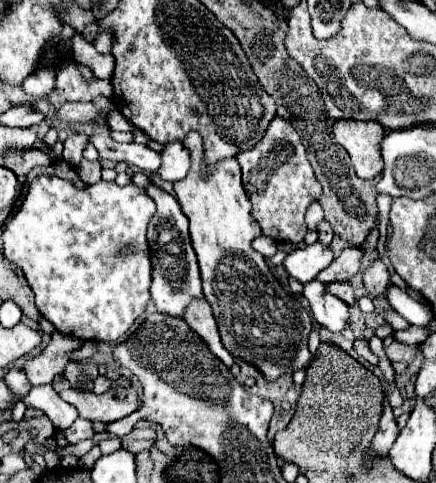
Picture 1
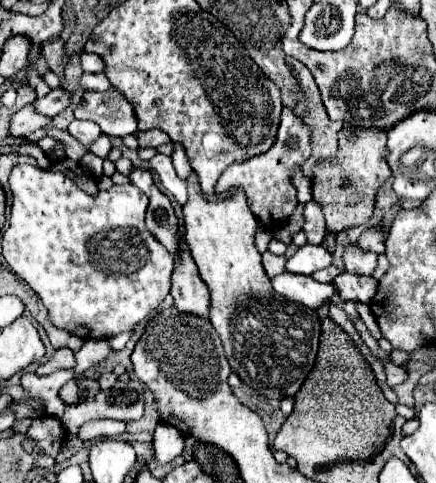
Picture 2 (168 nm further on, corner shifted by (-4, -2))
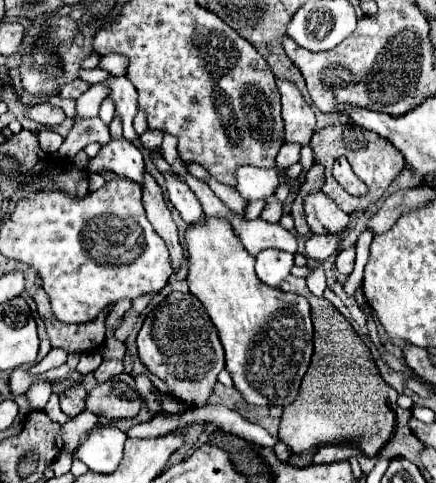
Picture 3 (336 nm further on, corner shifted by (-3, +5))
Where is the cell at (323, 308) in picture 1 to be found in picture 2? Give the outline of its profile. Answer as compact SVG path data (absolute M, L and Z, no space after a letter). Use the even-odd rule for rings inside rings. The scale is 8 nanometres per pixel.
M283 271L271 279L273 289L289 301L303 303L309 309L319 309L323 301L331 301L335 289L333 285L317 283L313 277L307 275L291 275Z

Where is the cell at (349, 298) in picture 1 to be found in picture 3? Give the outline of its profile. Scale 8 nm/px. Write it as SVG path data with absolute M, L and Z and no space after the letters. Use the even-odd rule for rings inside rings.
M346 248L342 252L338 252L338 258L336 258L336 270L340 274L352 274L354 270L354 248Z

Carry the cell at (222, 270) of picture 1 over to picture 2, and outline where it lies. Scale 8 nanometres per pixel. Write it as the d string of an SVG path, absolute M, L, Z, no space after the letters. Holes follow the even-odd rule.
M195 173L187 183L189 201L183 205L185 241L199 267L201 279L209 287L209 319L221 337L231 369L259 395L269 399L293 397L315 363L321 335L317 311L301 303L291 303L273 291L253 243L257 219L241 187L233 199L209 203L201 197Z

